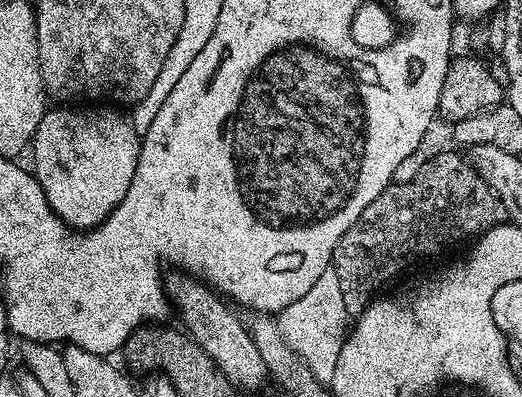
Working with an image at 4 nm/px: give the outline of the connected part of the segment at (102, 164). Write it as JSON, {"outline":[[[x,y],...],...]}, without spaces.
{"outline":[[[48,109],[44,113],[41,124],[35,130],[35,137],[33,139],[33,151],[35,150],[35,167],[33,167],[33,173],[38,178],[39,183],[45,196],[47,197],[47,205],[63,220],[68,218],[77,226],[77,228],[90,228],[94,225],[98,225],[104,218],[110,214],[111,209],[123,201],[125,192],[129,188],[129,184],[133,180],[135,175],[135,169],[137,168],[137,160],[139,159],[139,143],[141,141],[140,135],[135,134],[135,130],[122,118],[119,114],[114,114],[111,110],[51,110]]]}

